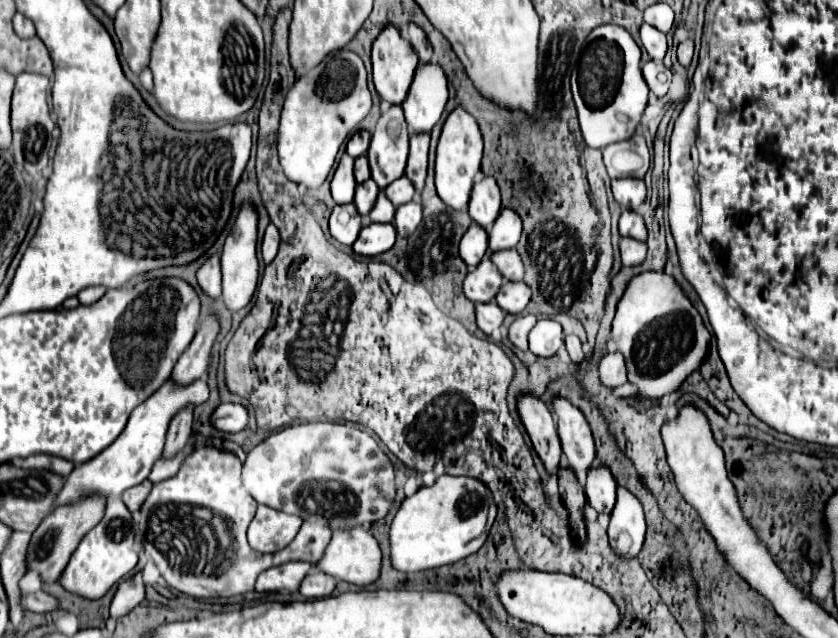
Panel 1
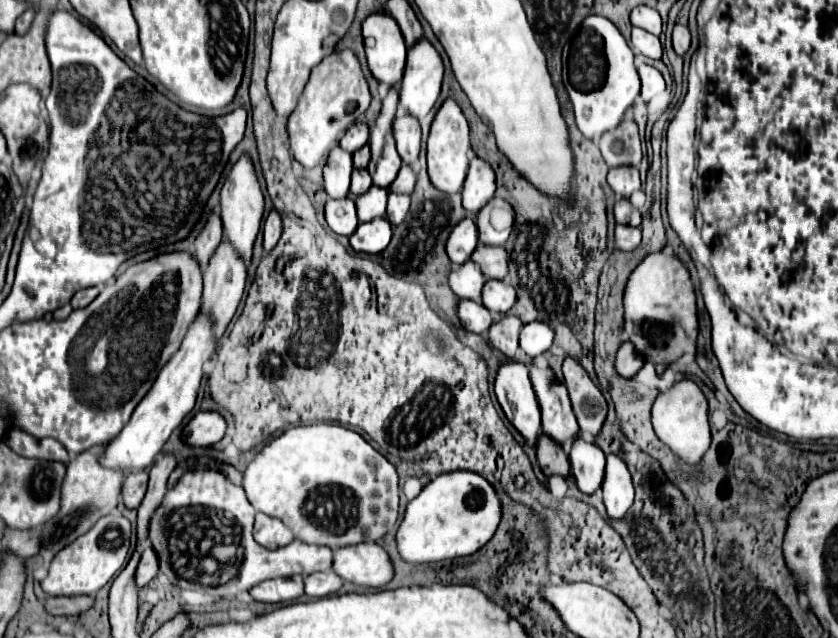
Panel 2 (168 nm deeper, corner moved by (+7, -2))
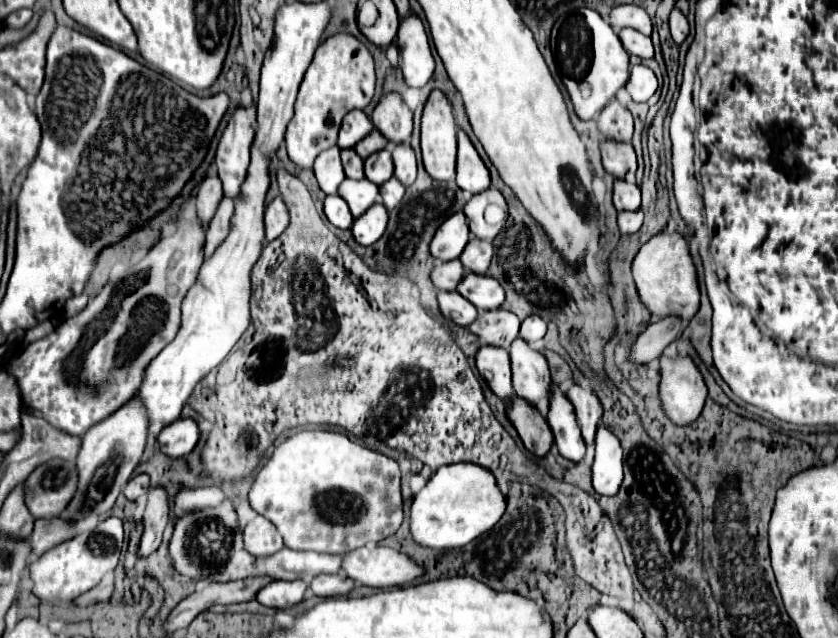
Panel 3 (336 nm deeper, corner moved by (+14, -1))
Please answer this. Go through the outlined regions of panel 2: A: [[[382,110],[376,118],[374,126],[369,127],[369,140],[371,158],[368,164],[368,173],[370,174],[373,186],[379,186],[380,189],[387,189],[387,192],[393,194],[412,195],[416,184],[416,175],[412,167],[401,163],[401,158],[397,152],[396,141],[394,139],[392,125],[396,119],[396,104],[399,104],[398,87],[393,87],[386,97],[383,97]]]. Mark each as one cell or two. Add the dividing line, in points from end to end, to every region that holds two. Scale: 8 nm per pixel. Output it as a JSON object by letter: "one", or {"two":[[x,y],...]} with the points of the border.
{"A":{"two":[[401,163],[394,180],[387,188]]}}

